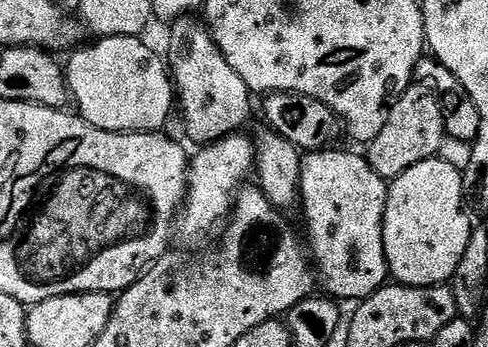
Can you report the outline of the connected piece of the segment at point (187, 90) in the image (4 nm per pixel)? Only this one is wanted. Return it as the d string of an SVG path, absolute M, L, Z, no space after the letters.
M196 16L178 17L172 22L171 31L171 51L167 58L171 66L171 76L175 82L175 93L179 98L179 105L185 111L185 129L189 132L189 137L193 141L198 141L198 146L204 147L215 141L222 141L225 137L232 137L249 121L249 116L253 113L253 101L251 90L243 79L227 63L227 59L219 51L219 47L214 43L213 37L209 34L208 28L200 20L197 22Z

